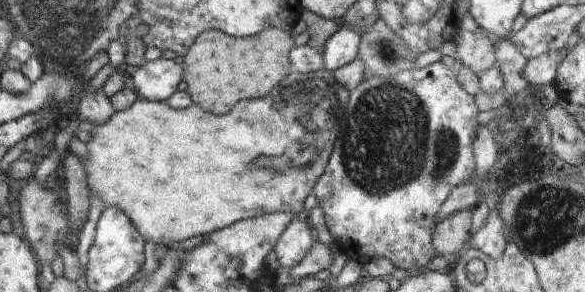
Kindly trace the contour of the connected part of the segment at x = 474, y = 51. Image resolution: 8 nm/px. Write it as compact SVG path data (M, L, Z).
M480 27L475 32L459 32L454 40L457 46L456 56L466 68L479 75L496 67L494 45L488 34Z

